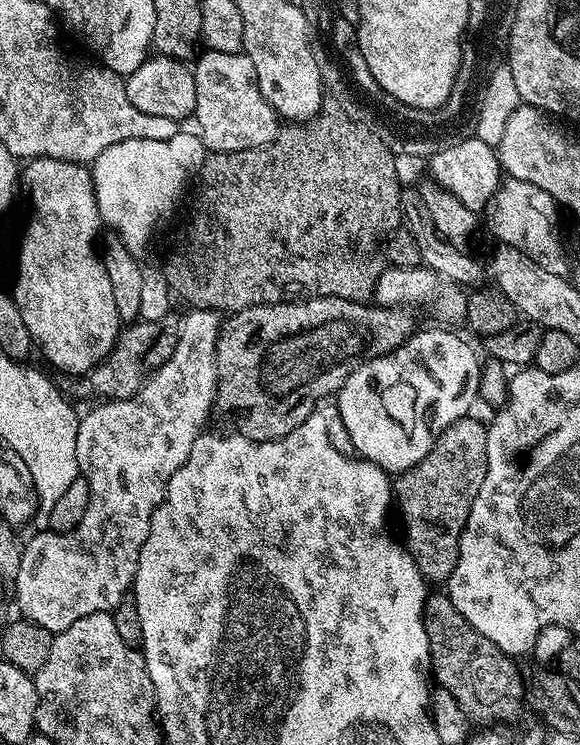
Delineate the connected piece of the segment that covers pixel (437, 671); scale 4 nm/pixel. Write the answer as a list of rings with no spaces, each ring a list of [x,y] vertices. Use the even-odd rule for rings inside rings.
[[[433,591],[428,597],[424,607],[424,625],[428,635],[428,653],[432,659],[431,675],[439,687],[450,690],[454,694],[454,702],[462,706],[462,710],[468,715],[469,721],[478,722],[480,726],[500,726],[503,720],[516,720],[523,712],[526,712],[526,676],[520,673],[520,668],[513,657],[508,656],[498,646],[494,646],[482,634],[478,634],[458,614],[454,602],[448,596],[447,591]]]

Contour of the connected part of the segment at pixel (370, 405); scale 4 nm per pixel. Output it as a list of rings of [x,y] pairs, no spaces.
[[[444,326],[436,327],[440,328],[428,328],[425,332],[419,332],[419,330],[413,331],[404,344],[399,345],[390,354],[379,356],[373,360],[367,360],[365,364],[359,364],[346,378],[346,382],[342,387],[340,387],[338,397],[340,401],[341,418],[346,426],[346,430],[349,432],[350,440],[353,442],[355,451],[371,464],[378,465],[383,472],[399,474],[405,472],[410,466],[422,462],[422,458],[426,458],[426,454],[430,454],[436,437],[442,434],[442,430],[446,430],[446,426],[450,426],[458,418],[469,415],[469,413],[473,411],[472,403],[477,403],[480,395],[479,382],[482,367],[481,358],[479,359],[476,357],[475,350],[472,349],[462,337],[455,336],[455,334],[452,333],[455,331],[449,330]]]

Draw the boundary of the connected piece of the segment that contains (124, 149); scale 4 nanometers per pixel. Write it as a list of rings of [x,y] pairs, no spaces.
[[[177,130],[174,138],[151,140],[127,140],[112,144],[102,150],[90,164],[90,191],[96,201],[96,208],[100,211],[100,219],[105,225],[109,224],[117,232],[119,243],[126,245],[137,258],[143,257],[143,252],[148,248],[148,239],[152,236],[152,227],[160,216],[163,208],[172,208],[184,183],[193,179],[194,173],[204,163],[206,149],[199,135],[192,136],[184,130]]]

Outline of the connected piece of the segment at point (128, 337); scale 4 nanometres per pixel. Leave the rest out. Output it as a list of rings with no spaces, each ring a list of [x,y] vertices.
[[[169,314],[160,320],[137,319],[121,331],[116,337],[116,345],[86,376],[89,386],[100,398],[105,401],[130,398],[144,385],[151,373],[167,362],[170,354],[174,354],[174,346],[178,342],[180,320],[174,317]]]

